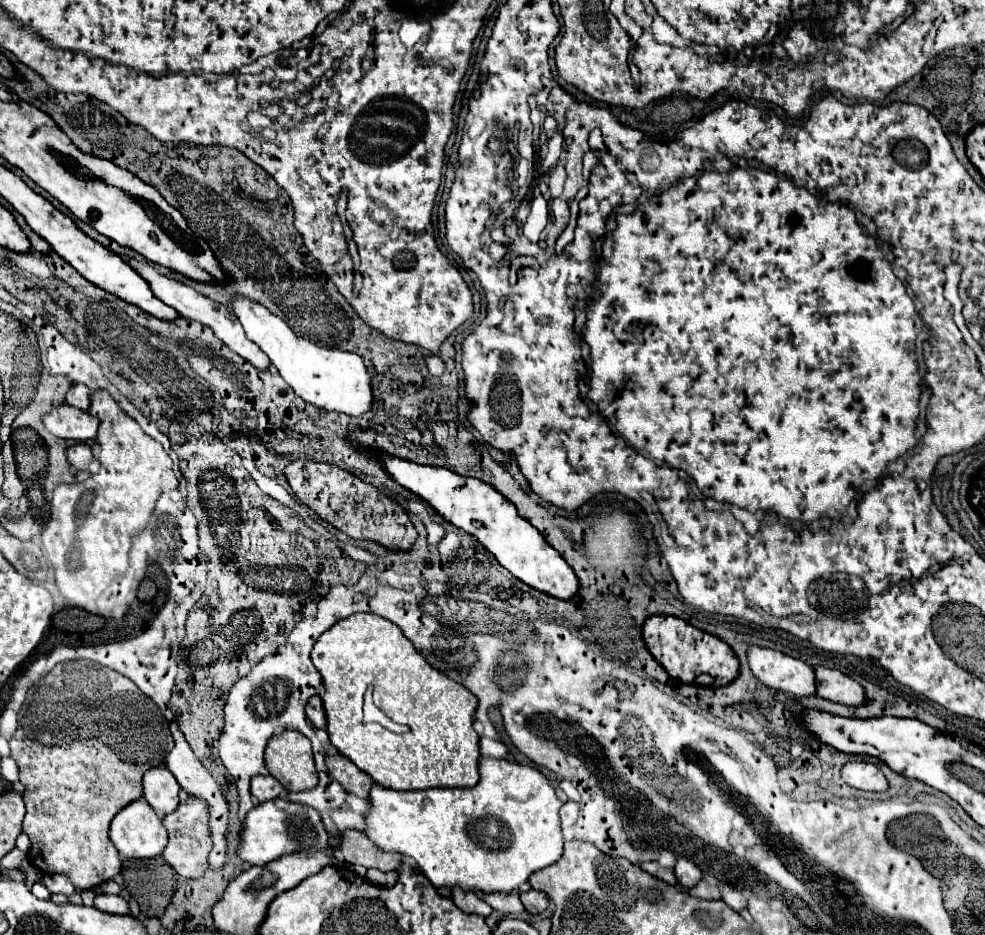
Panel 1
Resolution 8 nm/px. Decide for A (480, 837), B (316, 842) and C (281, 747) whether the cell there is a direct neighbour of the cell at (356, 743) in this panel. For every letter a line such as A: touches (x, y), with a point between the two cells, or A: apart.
A: touches (432, 787)
B: apart
C: apart

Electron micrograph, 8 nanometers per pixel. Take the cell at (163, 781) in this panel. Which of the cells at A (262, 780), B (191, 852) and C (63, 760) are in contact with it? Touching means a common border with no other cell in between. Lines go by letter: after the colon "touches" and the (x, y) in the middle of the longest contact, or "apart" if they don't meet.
A: apart
B: touches (172, 811)
C: touches (143, 776)

